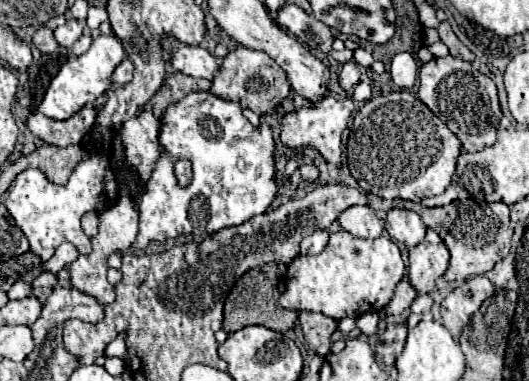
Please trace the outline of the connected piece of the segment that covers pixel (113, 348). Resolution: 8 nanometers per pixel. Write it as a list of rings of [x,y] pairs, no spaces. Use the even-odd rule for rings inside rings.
[[[122,332],[122,334],[118,334],[108,346],[106,346],[106,350],[104,350],[104,354],[95,360],[95,364],[104,365],[104,360],[106,358],[112,358],[112,356],[116,356],[116,358],[122,358],[122,360],[126,360],[126,334]]]

